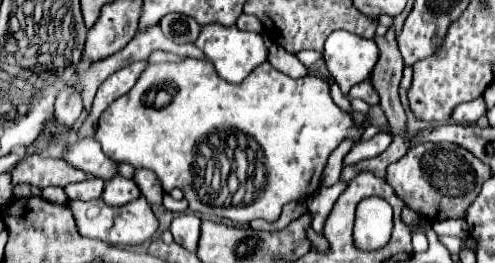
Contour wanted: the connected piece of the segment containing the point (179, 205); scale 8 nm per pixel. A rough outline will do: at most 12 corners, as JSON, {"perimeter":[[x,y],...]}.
{"perimeter":[[163,194],[163,206],[171,212],[185,212],[187,204],[183,200],[173,200]]}

